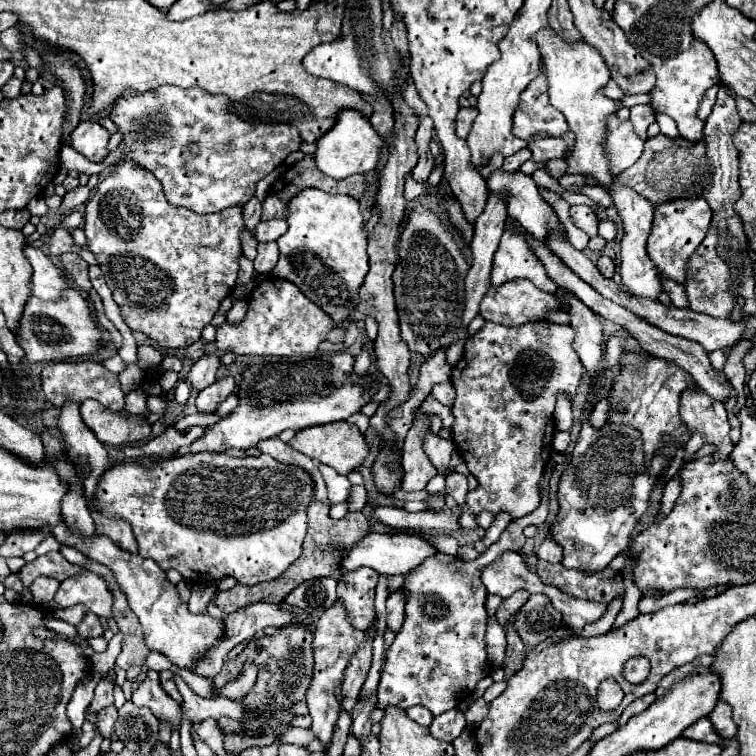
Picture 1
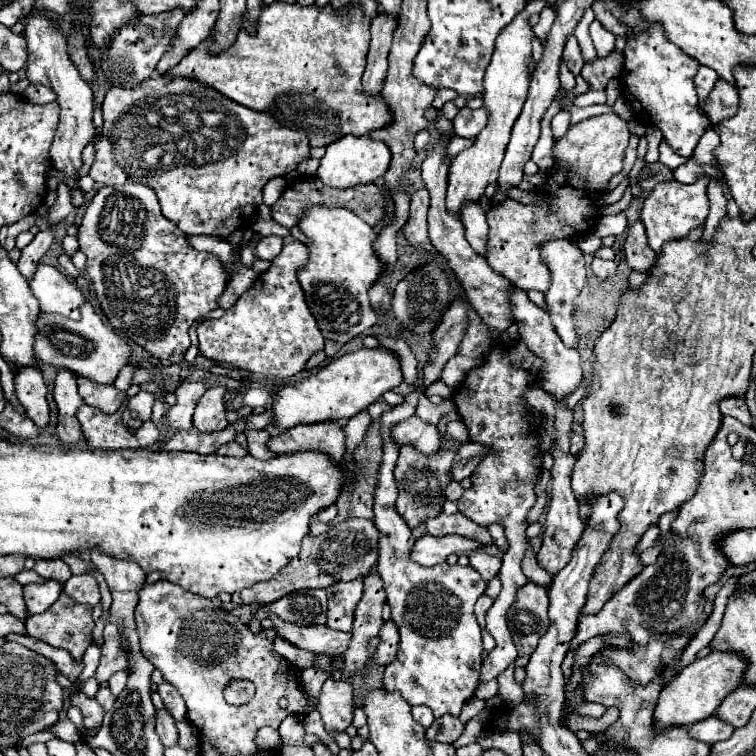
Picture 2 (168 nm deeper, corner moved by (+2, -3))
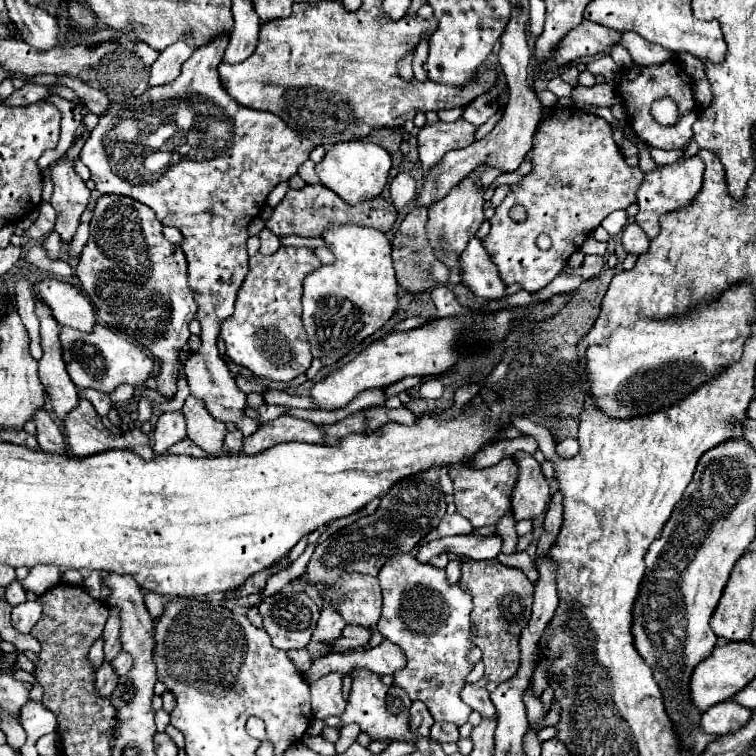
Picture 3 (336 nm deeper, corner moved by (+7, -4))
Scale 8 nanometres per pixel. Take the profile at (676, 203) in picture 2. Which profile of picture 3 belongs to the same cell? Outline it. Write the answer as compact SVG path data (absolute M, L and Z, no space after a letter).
M699 157L677 159L671 165L657 167L653 173L649 173L649 177L643 179L637 191L637 205L639 205L639 213L635 217L637 225L647 233L649 239L655 239L659 235L659 217L689 207L695 201L701 187L703 187L703 163Z

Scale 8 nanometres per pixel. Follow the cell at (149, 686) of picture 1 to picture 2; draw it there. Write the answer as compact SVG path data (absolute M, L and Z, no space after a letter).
M158 710L158 716L156 716L156 732L158 732L158 736L162 738L162 744L164 744L166 748L178 744L176 720L174 720L166 710Z

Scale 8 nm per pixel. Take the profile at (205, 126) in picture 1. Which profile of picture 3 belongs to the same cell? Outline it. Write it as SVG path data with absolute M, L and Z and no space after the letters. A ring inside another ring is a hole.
M217 35L209 43L201 45L181 67L181 75L161 87L149 87L141 97L131 97L129 101L111 103L109 109L99 117L97 127L91 131L89 139L85 141L79 159L89 167L91 181L95 183L95 189L105 195L127 195L133 197L147 207L151 207L157 215L157 219L163 225L177 227L183 233L181 249L185 251L187 263L189 263L189 287L197 293L197 321L201 323L201 347L197 353L193 353L185 361L185 377L189 381L191 395L205 401L209 413L223 421L233 423L243 437L249 437L257 431L259 423L251 417L247 417L247 395L235 385L235 377L227 369L225 361L219 357L217 351L217 325L227 319L233 313L233 303L237 299L237 291L243 285L249 267L247 267L247 225L259 217L265 197L269 191L279 185L281 181L287 181L291 175L297 173L297 167L309 159L309 153L313 151L313 143L305 141L293 129L289 129L281 117L275 117L267 111L249 109L243 105L237 105L225 89L219 83L217 65L223 61L223 53L229 45L229 35ZM123 109L127 109L125 123L129 125L127 133L131 137L123 137ZM163 125L175 125L175 147L163 155L167 163L153 169L149 165L147 157L147 143L143 143L141 135L135 137L135 127L145 127L143 131L151 131L147 127L163 127Z

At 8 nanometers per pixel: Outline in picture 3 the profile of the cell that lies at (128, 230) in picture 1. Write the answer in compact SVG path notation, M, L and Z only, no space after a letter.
M101 195L93 209L91 235L87 245L83 247L83 253L75 267L75 275L79 277L81 287L89 295L95 309L99 311L99 319L117 333L127 335L133 345L153 355L153 359L161 367L161 373L157 375L157 389L161 391L161 395L173 397L177 389L177 377L181 371L179 353L191 335L187 325L197 313L197 303L195 303L195 291L189 287L187 281L185 253L181 251L181 247L169 243L163 237L161 229L163 225L157 221L155 213L147 205L133 201L133 197Z

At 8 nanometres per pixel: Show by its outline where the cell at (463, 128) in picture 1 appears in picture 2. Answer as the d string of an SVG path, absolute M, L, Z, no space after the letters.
M468 106L460 108L460 112L456 114L454 122L454 134L456 136L464 136L464 138L472 138L478 136L478 132L482 132L482 128L486 126L486 108L478 108L478 110L470 110Z

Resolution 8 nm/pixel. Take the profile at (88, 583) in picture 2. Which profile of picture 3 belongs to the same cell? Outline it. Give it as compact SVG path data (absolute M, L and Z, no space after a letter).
M73 569L63 571L61 581L63 581L65 585L73 585L73 587L85 587L85 585L83 585L83 575L81 575L79 571L73 571Z

